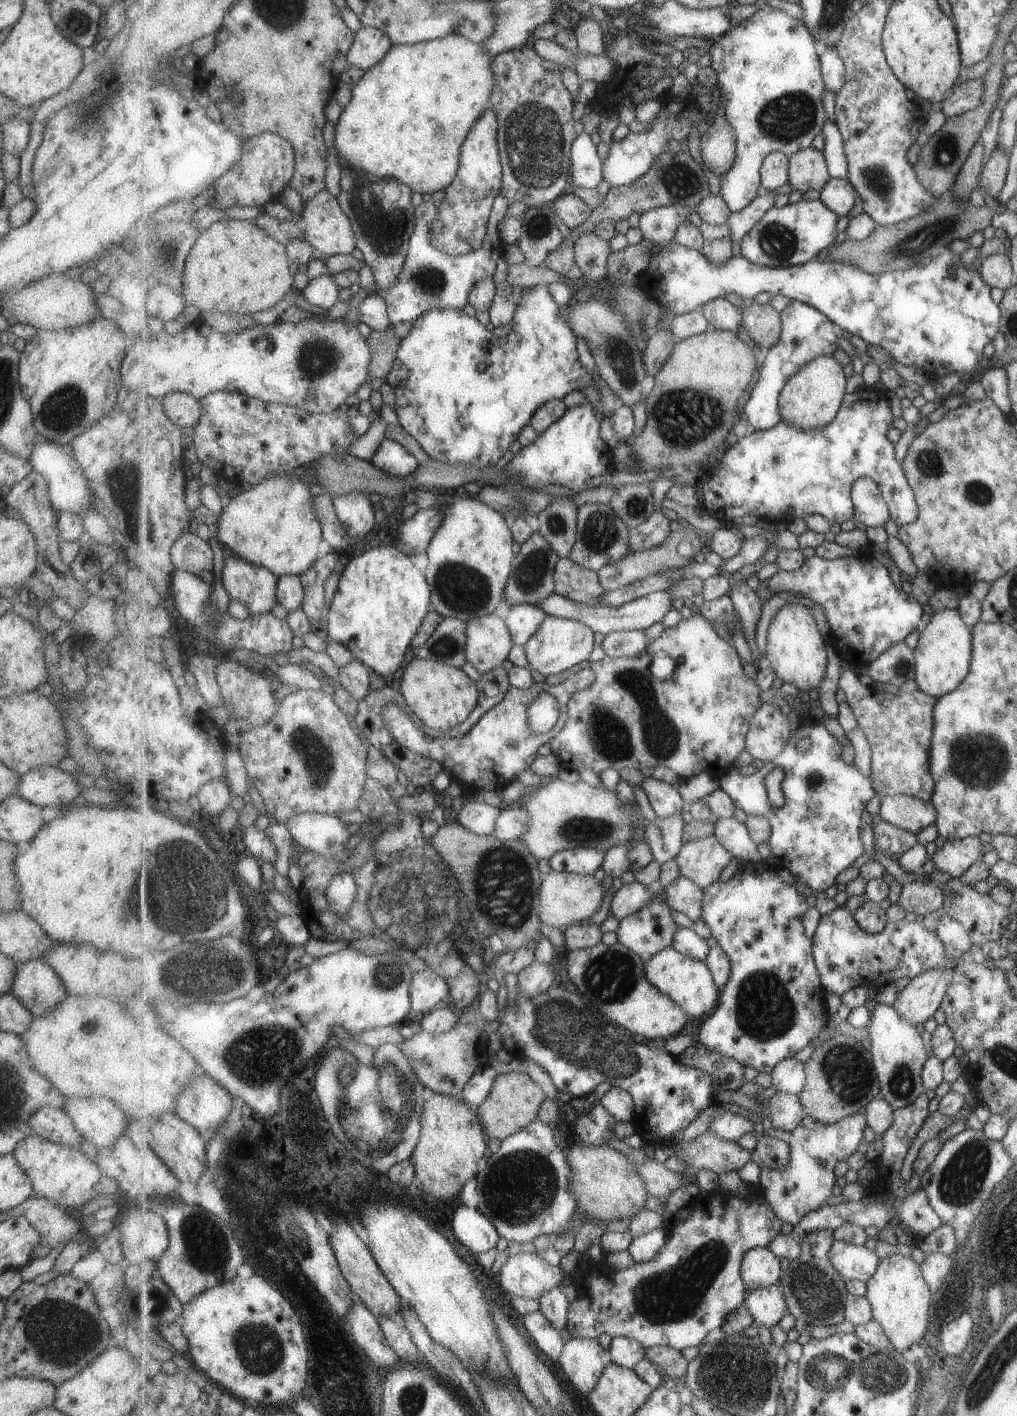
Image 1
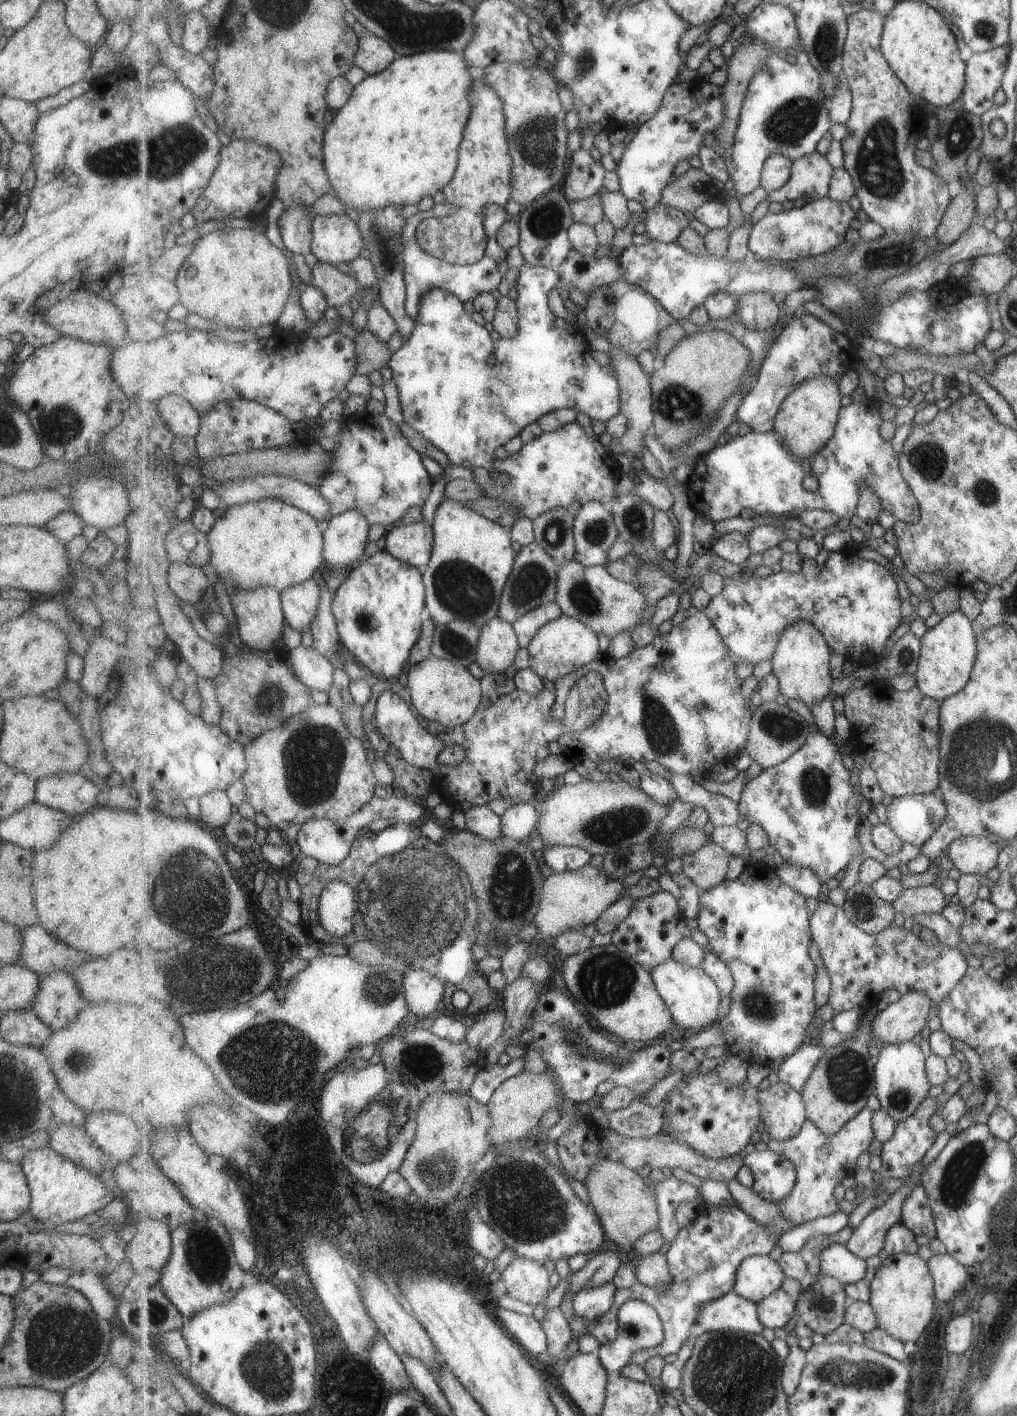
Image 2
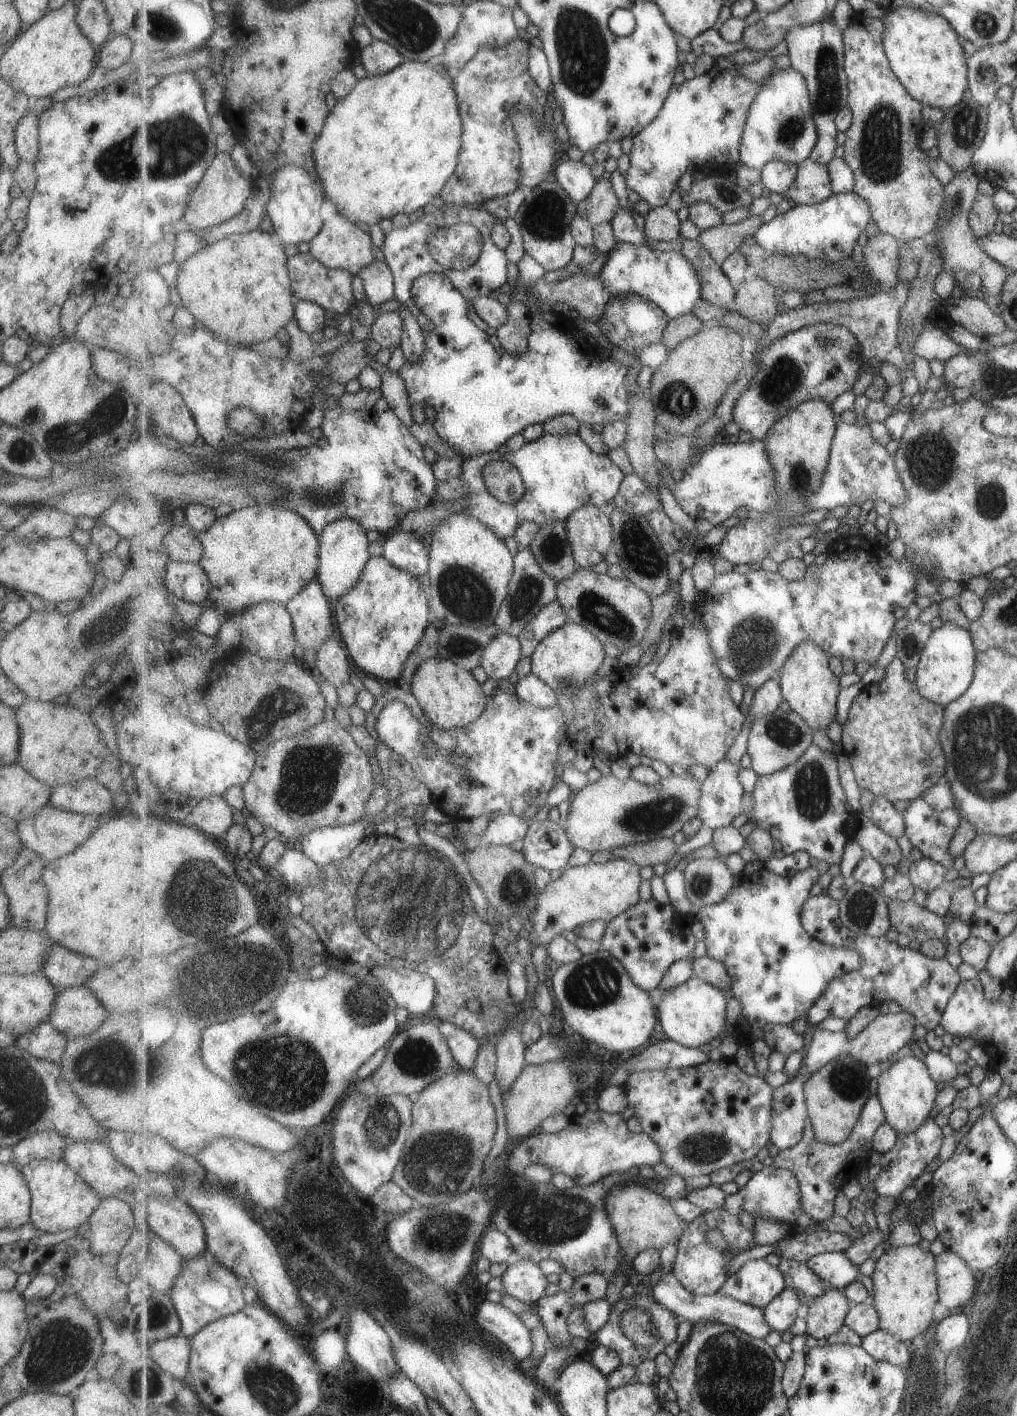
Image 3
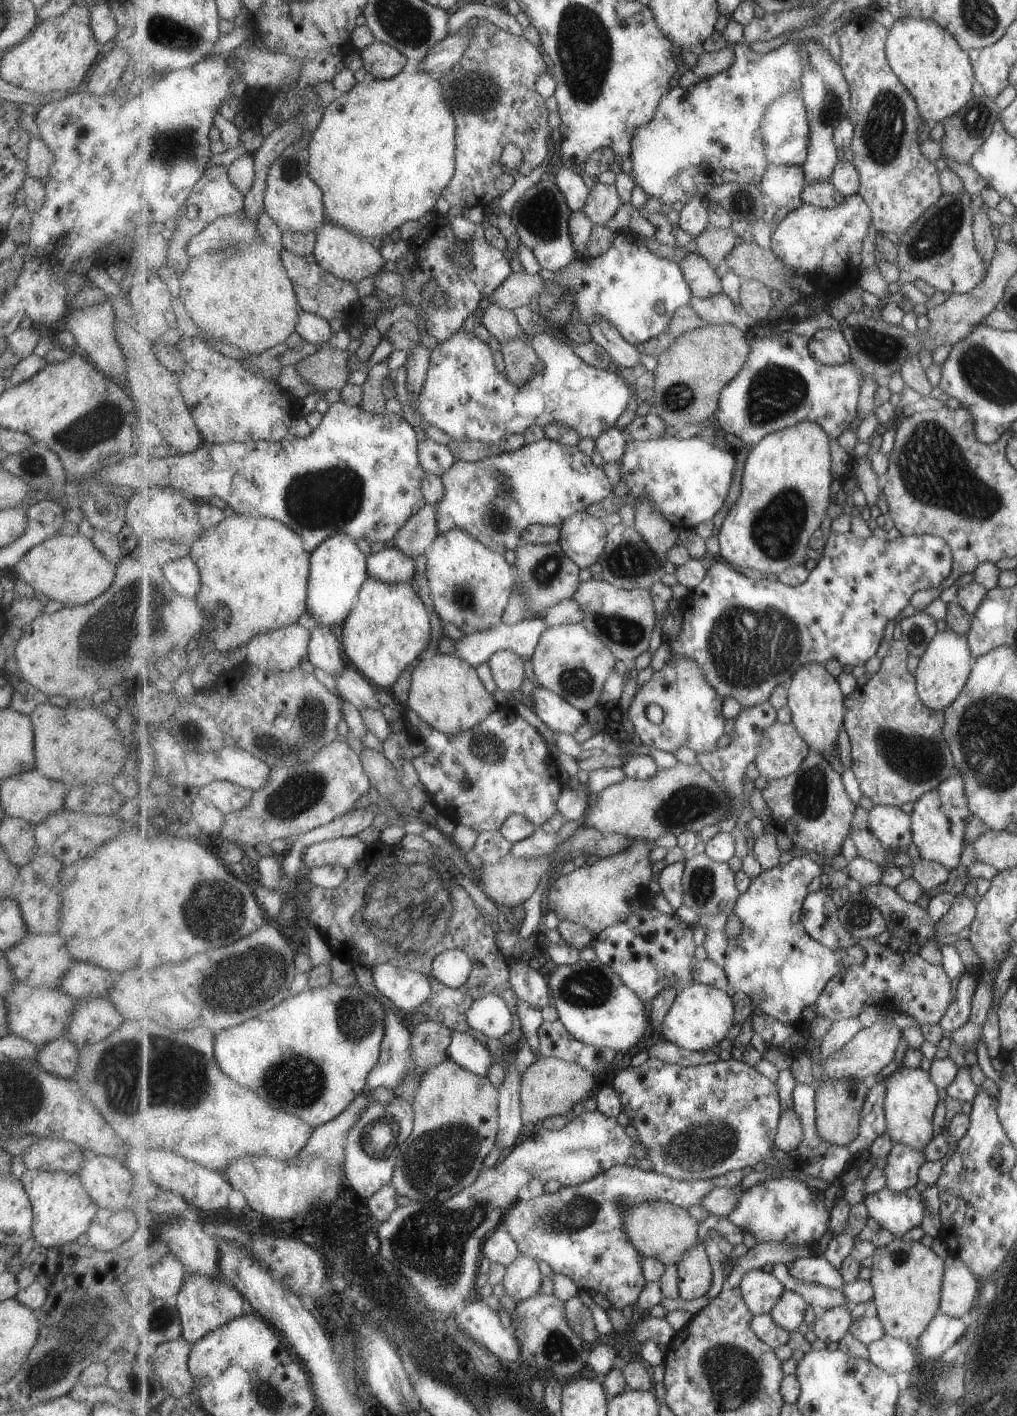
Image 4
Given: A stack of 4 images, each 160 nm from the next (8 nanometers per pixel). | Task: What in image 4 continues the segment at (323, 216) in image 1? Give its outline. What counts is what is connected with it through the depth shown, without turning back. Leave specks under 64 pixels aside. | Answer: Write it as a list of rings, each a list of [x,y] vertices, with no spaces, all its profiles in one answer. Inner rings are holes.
[[[331,222],[325,223],[318,234],[314,255],[325,270],[354,283],[361,282],[368,276],[375,277],[383,270],[386,262],[379,249],[371,244],[369,238],[362,237],[347,227]]]

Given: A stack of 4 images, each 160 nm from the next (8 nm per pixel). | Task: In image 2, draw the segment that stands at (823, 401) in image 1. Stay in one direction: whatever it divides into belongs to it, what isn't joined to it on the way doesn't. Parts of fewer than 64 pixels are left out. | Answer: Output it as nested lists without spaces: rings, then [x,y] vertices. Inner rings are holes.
[[[817,375],[801,383],[782,404],[775,423],[787,450],[802,460],[808,460],[822,451],[827,443],[834,438],[838,420],[840,419],[841,388],[839,380],[827,375]]]

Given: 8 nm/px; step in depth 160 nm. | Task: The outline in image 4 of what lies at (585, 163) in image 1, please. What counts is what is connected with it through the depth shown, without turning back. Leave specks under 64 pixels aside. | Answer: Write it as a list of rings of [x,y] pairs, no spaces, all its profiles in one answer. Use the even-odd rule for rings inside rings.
[[[555,164],[556,183],[564,192],[568,205],[572,211],[580,211],[585,208],[587,201],[590,199],[591,189],[583,176],[579,176],[571,166],[565,164]]]

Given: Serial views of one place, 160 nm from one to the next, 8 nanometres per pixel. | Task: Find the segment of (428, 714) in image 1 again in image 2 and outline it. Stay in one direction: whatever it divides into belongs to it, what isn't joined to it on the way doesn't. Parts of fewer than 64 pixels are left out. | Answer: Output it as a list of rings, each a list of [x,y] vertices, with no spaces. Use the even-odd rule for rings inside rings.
[[[429,657],[409,670],[408,684],[416,711],[429,721],[437,721],[447,730],[464,725],[473,719],[482,704],[482,681],[468,667],[460,667],[450,660]]]

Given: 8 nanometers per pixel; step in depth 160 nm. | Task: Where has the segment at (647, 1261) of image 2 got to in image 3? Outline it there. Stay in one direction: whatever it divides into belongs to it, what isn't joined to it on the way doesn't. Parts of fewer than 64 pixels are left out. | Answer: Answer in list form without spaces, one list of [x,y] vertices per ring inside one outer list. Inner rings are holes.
[[[674,1272],[667,1273],[653,1286],[653,1297],[659,1304],[672,1310],[680,1319],[690,1321],[693,1325],[700,1320],[710,1320],[721,1324],[731,1325],[749,1334],[753,1338],[763,1339],[767,1334],[771,1334],[772,1326],[767,1322],[764,1309],[744,1302],[732,1299],[730,1296],[723,1296],[719,1293],[712,1295],[696,1295],[688,1291],[683,1283],[675,1276]]]

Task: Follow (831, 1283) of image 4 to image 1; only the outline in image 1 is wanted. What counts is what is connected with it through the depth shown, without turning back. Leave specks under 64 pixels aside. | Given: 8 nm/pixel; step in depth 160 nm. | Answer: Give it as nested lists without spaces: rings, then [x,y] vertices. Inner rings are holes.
[[[835,1240],[830,1258],[841,1276],[847,1281],[867,1283],[877,1272],[881,1262],[874,1251],[864,1246],[851,1245],[846,1241]]]

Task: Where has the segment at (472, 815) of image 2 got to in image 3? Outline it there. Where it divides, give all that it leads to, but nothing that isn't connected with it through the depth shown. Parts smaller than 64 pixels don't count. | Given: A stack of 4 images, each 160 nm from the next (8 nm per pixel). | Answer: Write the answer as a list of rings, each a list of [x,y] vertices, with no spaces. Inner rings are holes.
[[[501,815],[492,818],[483,836],[483,842],[491,845],[510,845],[524,840],[530,834],[530,822],[517,815]]]

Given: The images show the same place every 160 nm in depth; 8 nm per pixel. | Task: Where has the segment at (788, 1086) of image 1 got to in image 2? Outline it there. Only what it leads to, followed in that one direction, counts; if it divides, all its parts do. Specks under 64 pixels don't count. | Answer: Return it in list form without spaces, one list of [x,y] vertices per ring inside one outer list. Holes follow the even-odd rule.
[[[818,1039],[813,1043],[803,1045],[776,1067],[779,1080],[790,1084],[795,1090],[803,1091],[811,1073],[825,1052]]]

